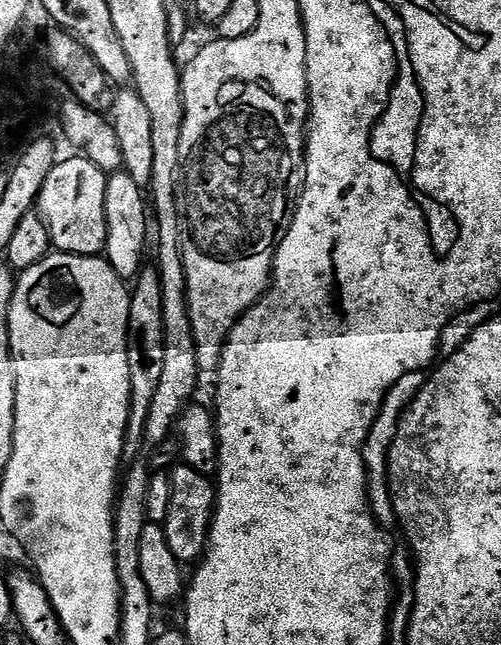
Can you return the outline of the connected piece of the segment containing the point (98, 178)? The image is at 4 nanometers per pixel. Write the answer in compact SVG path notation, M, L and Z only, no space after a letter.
M76 154L69 160L61 159L50 170L40 191L40 215L52 239L56 252L69 252L72 256L100 256L108 247L106 222L106 186L108 176L94 162Z

